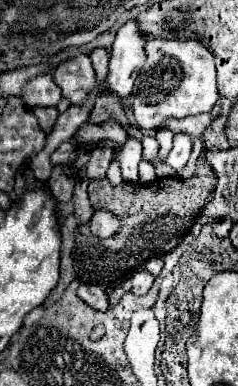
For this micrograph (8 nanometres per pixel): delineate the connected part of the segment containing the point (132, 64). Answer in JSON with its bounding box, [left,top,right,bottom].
[104,21,146,97]

